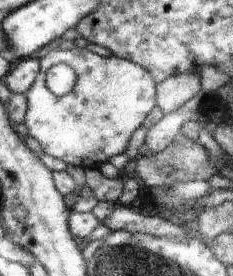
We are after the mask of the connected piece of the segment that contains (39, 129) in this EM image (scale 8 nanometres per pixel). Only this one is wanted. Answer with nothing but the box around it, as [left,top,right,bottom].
[24,47,157,169]

